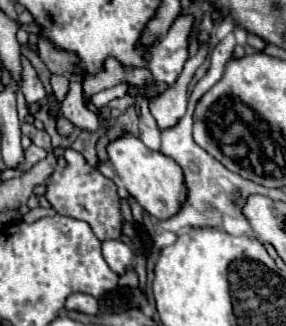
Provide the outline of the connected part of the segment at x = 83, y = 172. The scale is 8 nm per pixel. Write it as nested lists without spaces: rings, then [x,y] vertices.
[[[66,149],[66,161],[68,167],[56,169],[50,177],[46,199],[52,203],[56,213],[68,215],[82,219],[90,223],[92,231],[100,241],[106,239],[118,239],[120,237],[120,225],[122,225],[122,215],[120,215],[120,197],[116,195],[116,185],[112,179],[106,179],[98,169],[86,165],[84,157],[76,153],[74,149]]]

